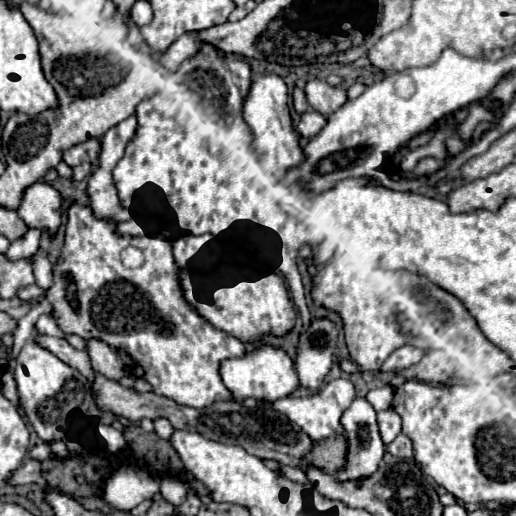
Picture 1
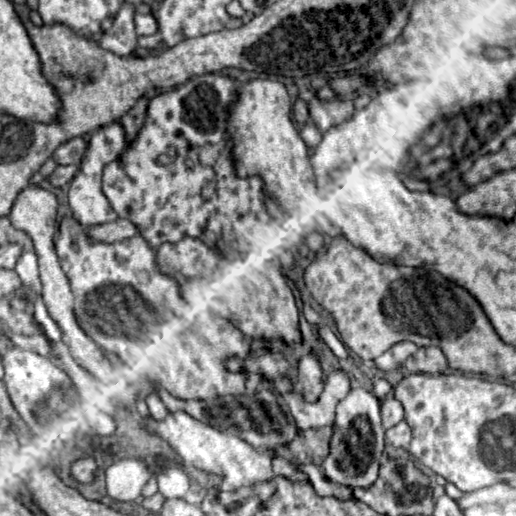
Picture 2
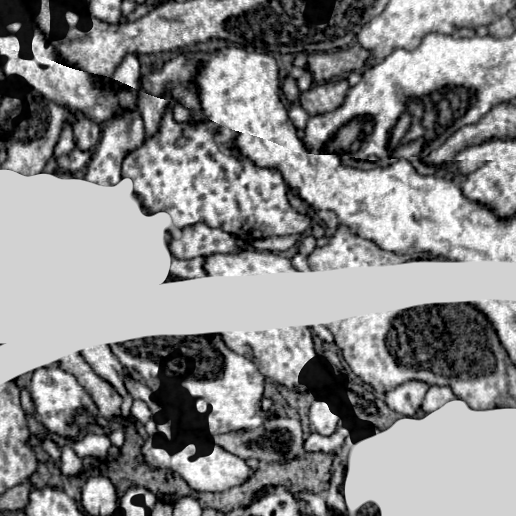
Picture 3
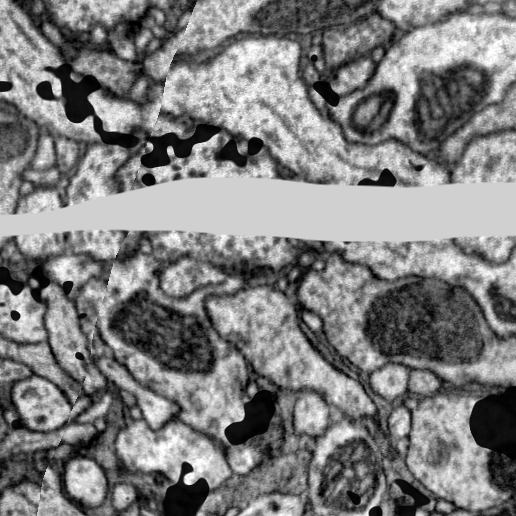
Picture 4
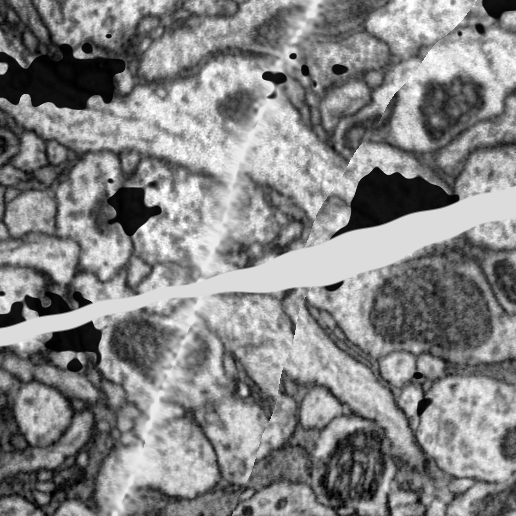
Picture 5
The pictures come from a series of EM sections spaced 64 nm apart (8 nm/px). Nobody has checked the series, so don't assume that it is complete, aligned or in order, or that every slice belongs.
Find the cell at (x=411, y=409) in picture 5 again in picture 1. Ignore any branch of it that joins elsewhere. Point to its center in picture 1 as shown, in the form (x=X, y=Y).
(x=389, y=422)

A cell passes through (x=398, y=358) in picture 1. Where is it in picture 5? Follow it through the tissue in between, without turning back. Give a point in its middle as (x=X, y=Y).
(x=398, y=369)

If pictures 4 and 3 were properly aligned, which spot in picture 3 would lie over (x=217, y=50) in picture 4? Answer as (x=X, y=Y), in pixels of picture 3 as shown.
(x=194, y=50)

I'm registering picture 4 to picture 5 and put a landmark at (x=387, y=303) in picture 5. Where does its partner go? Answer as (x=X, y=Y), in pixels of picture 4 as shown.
(x=377, y=314)

